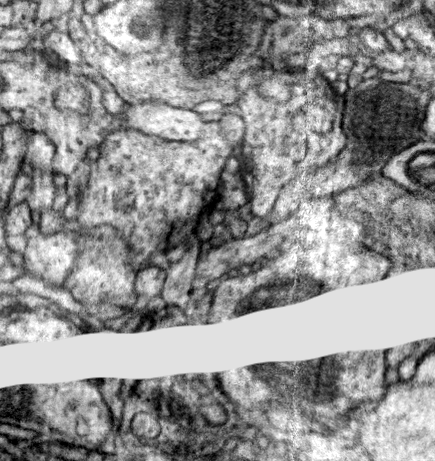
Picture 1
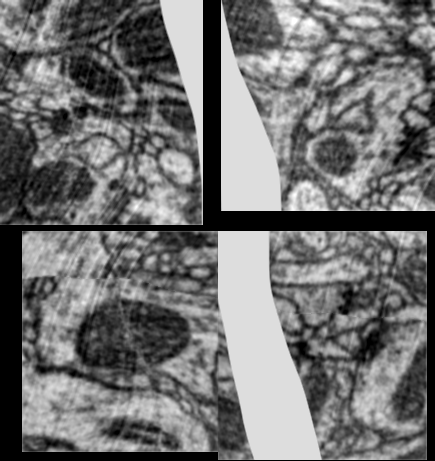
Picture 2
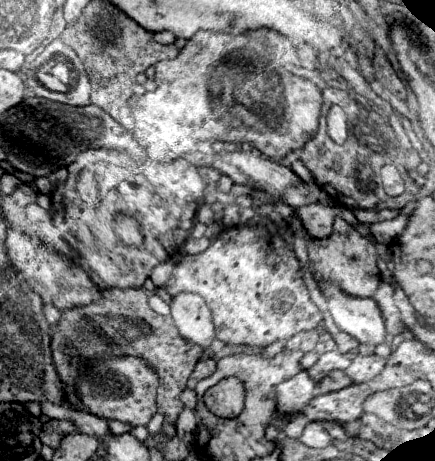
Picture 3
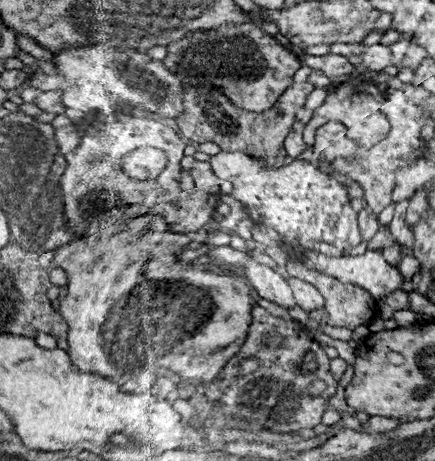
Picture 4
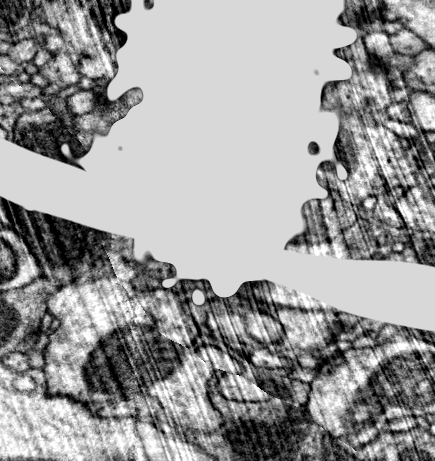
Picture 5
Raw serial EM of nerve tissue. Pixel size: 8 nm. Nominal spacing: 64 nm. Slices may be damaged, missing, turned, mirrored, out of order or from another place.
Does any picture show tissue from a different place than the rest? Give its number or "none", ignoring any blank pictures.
none

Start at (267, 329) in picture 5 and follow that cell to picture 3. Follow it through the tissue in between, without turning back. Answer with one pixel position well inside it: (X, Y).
(319, 220)

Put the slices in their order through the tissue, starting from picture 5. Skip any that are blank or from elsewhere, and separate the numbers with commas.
5, 2, 4, 3, 1

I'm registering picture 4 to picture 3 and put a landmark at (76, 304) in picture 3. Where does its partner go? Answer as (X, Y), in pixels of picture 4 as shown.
(166, 80)

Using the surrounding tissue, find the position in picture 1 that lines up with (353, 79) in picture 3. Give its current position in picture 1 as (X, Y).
(231, 454)

